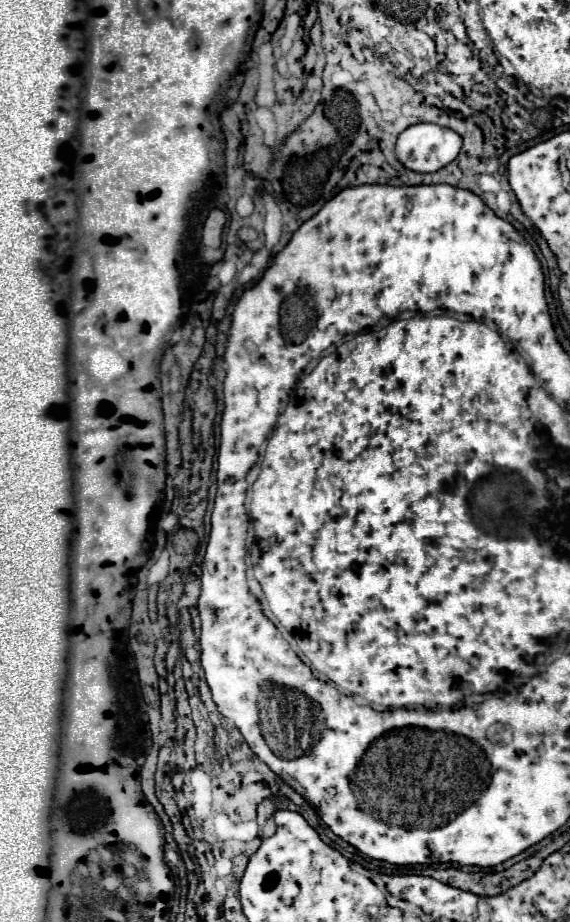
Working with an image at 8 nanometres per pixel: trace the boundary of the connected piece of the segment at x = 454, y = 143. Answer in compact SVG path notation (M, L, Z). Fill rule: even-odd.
M416 123L398 135L396 157L416 173L434 173L452 163L462 147L462 137L434 123Z

